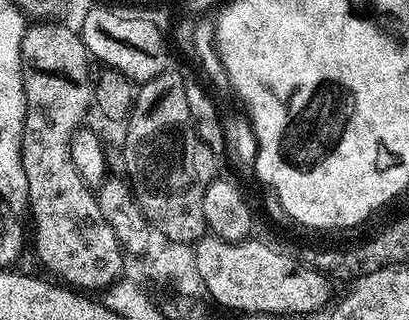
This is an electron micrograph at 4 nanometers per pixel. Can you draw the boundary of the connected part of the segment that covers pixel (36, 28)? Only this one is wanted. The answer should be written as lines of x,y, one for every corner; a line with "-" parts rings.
37,20
32,24
26,25
25,35
21,37
21,79
23,80
23,92
25,93
25,119
23,120
23,140
21,141
21,163
23,164
23,172
27,172
27,192
29,193
29,205
27,207
27,214
30,214
33,217
33,230
31,226
31,250
34,250
37,253
37,258
42,262
43,265
46,266
47,269
50,270
52,277
54,279
60,280
64,285
70,288
76,288
81,292
97,292
93,290
101,290
104,291
106,288
113,285
114,282
118,281
122,277
121,269
125,266
125,261
127,261
126,255
123,253
121,245
119,244
119,240
115,236
115,232
111,232
111,224
107,224
107,220
103,220
103,212
99,208
99,204
97,203
96,193
88,186
88,184
81,179
79,176
79,171
75,169
75,163
71,160
71,140
75,136
75,132
79,129
82,129
85,117
88,116
89,110
91,114
91,107
93,106
93,83
95,81
94,75
91,73
89,75
89,62
91,63
91,55
89,53
88,48
83,44
83,40
81,39
80,33
76,29
73,30
69,26
60,26
60,21
57,20

